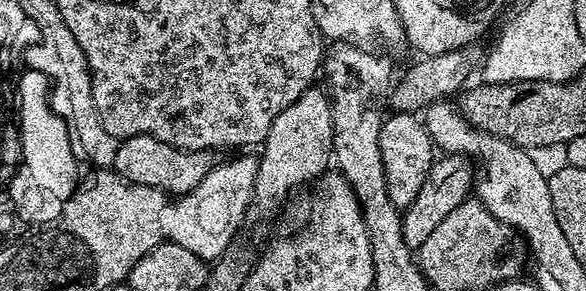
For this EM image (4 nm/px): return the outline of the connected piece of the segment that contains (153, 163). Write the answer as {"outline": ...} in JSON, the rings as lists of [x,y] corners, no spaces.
{"outline":[[[131,136],[119,141],[113,168],[128,184],[153,186],[168,194],[182,194],[193,190],[197,182],[211,172],[217,163],[215,156],[214,151],[186,152],[184,148],[166,144],[152,136]]]}

